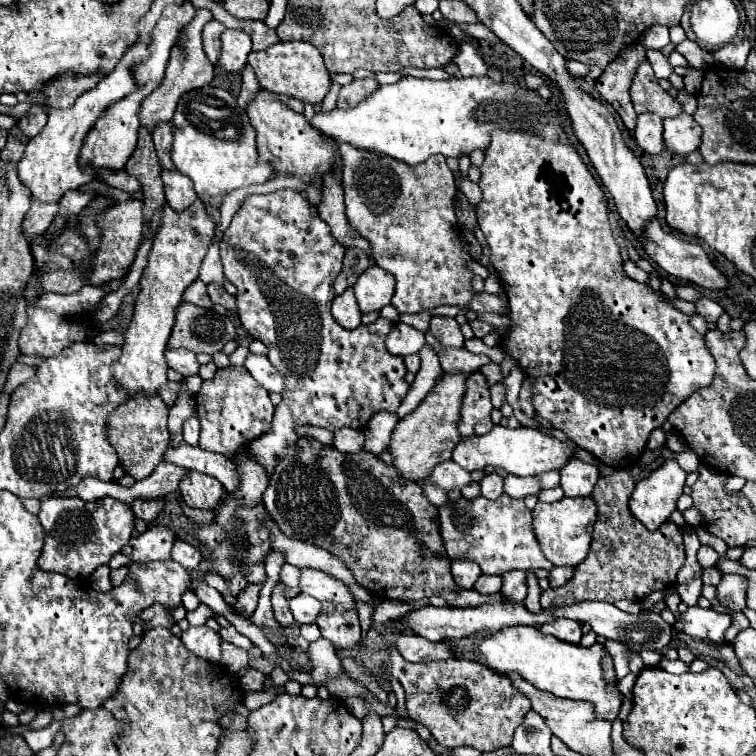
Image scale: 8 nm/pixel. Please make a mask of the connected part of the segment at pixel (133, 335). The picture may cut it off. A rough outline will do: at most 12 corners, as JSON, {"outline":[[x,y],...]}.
{"outline":[[205,203],[163,209],[113,377],[157,393],[183,291],[213,241]]}

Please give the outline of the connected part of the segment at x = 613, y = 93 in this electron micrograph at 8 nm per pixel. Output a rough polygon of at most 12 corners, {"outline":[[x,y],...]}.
{"outline":[[645,47],[623,49],[595,81],[601,99],[613,105],[627,131],[637,113],[629,97]]}

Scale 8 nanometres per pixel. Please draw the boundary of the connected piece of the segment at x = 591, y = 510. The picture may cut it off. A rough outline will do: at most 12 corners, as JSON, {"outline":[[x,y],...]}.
{"outline":[[593,497],[537,503],[533,529],[555,565],[579,565],[591,545]]}

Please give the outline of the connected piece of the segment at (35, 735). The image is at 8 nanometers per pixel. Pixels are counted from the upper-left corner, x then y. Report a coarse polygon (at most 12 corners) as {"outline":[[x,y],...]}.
{"outline":[[59,723],[53,727],[27,729],[23,739],[35,753],[51,745],[59,731]]}

